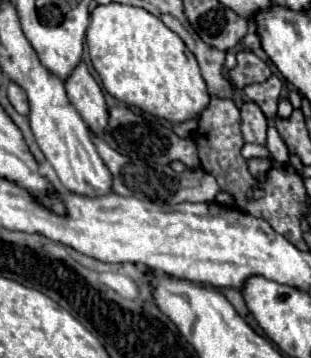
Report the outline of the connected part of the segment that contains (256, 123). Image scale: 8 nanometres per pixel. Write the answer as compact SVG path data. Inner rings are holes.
M248 102L242 106L240 110L242 114L242 134L246 142L254 142L254 144L266 144L266 116L262 114L262 110L254 104Z

